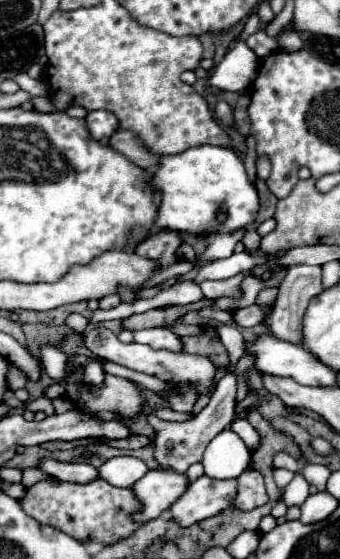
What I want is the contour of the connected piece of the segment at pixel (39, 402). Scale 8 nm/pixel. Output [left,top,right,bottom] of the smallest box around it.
[28,397,54,415]

